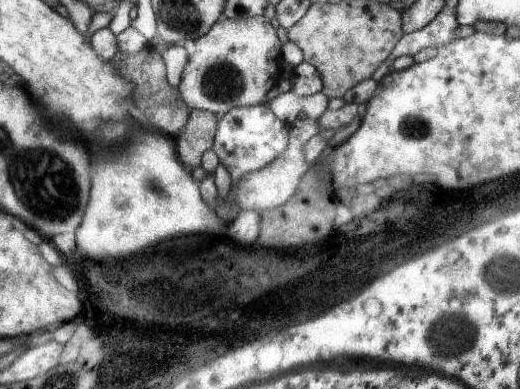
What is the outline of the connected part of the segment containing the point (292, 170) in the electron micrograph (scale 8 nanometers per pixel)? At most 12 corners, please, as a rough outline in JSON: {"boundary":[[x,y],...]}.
{"boundary":[[316,120],[291,121],[289,146],[234,181],[241,210],[268,210],[295,193],[309,167],[303,144]]}

